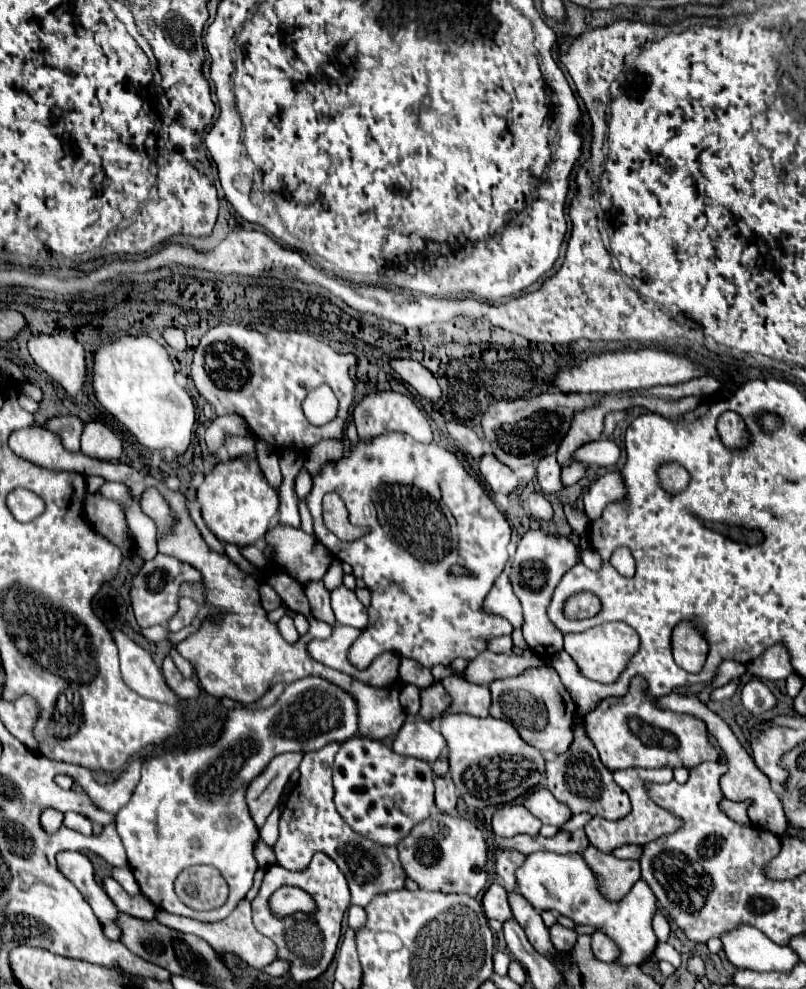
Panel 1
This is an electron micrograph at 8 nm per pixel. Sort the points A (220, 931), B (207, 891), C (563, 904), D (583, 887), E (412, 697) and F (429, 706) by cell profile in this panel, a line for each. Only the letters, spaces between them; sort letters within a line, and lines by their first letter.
A
B
C D
E
F

